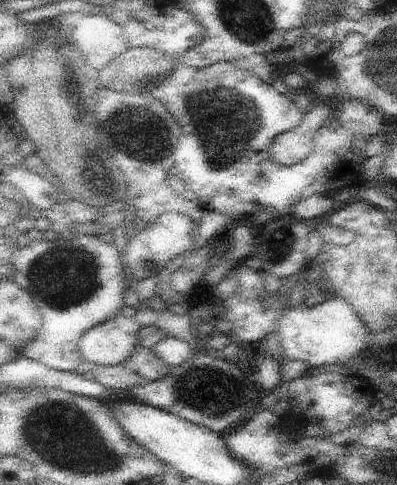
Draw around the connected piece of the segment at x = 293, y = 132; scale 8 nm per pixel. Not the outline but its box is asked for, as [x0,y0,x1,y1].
[270,103,334,166]

